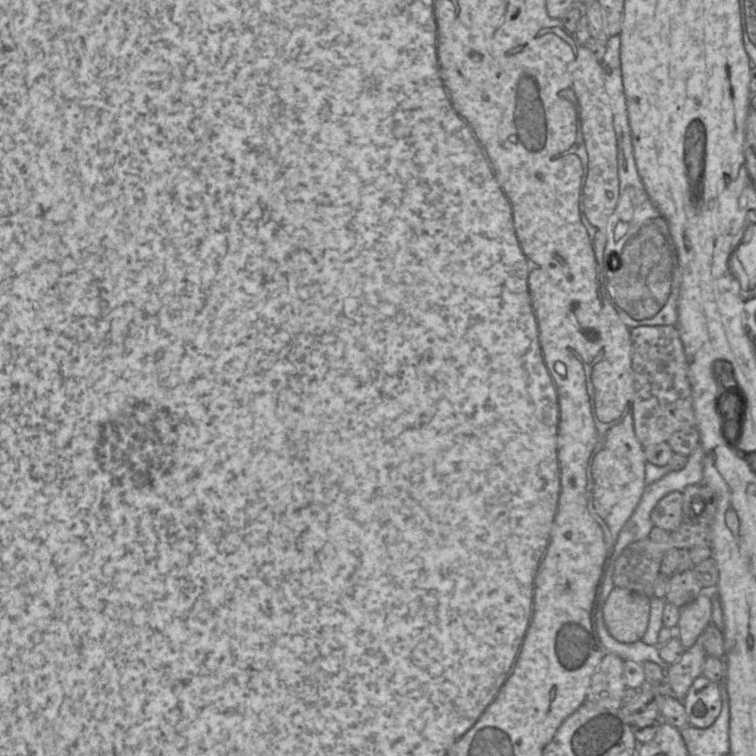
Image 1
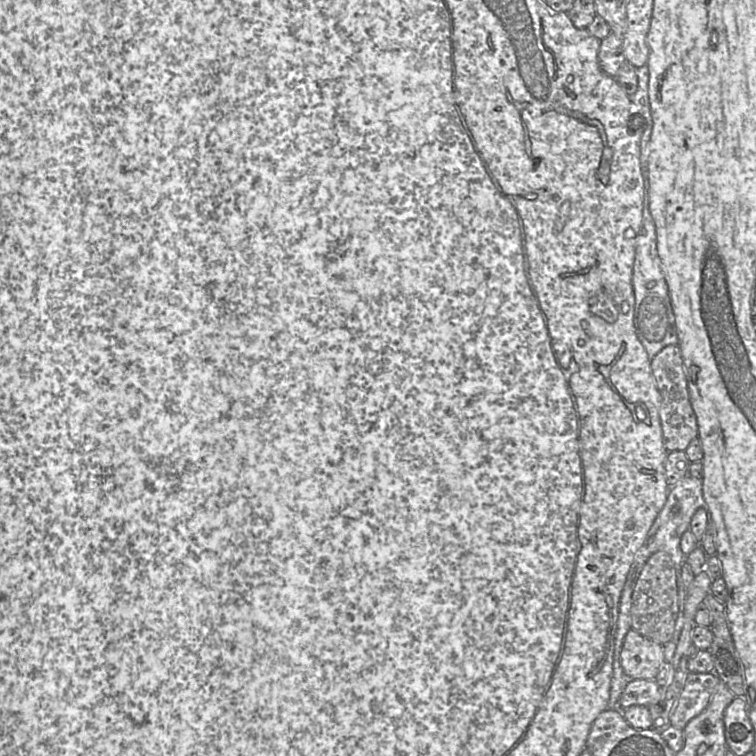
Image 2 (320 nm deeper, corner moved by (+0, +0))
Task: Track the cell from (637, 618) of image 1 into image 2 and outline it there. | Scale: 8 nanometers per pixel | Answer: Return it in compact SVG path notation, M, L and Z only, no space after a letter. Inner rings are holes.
M633 628L624 638L620 655L624 671L632 679L655 680L665 662L663 645L642 636Z

